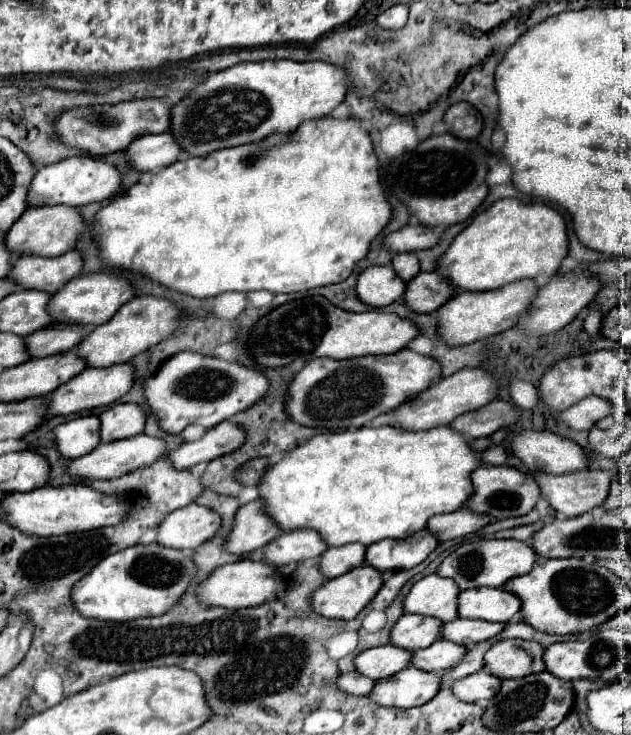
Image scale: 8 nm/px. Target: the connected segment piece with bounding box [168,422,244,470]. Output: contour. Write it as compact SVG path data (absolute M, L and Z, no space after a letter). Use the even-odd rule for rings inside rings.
M220 422L218 426L210 428L202 438L184 442L180 448L168 454L170 464L176 470L186 470L200 462L210 462L220 454L230 454L244 442L244 434L240 434L240 426L232 422Z

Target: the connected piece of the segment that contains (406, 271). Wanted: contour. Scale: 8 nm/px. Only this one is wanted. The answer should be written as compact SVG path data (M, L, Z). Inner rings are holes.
M412 252L410 254L396 254L392 258L392 268L396 270L396 276L402 278L404 282L408 282L410 278L414 278L420 272L418 258Z

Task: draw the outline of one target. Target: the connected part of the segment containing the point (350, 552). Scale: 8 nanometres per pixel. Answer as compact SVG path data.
M346 544L340 548L326 548L320 556L318 570L326 578L336 578L340 574L346 574L352 568L358 568L364 564L364 546L360 544Z

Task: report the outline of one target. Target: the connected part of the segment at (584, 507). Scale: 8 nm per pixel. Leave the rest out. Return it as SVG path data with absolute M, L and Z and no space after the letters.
M578 470L572 474L544 474L544 472L532 472L530 476L532 480L536 480L536 484L542 490L542 498L548 500L548 504L572 518L572 516L580 516L584 512L590 512L592 508L600 506L610 490L610 480L612 480L612 470Z

